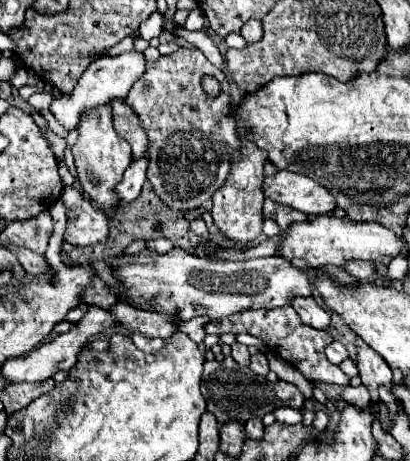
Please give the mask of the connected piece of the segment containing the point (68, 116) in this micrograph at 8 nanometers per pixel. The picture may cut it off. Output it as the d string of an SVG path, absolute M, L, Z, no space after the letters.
M128 51L128 53L122 53L118 57L100 57L100 59L90 63L90 67L84 71L82 79L78 81L78 85L72 91L70 97L62 95L62 97L52 101L50 111L54 113L54 117L68 131L72 131L80 123L82 113L86 109L100 107L100 105L104 105L104 103L108 103L112 99L124 99L128 95L130 87L144 75L144 71L146 71L146 59L144 59L144 53L140 53L140 51Z

